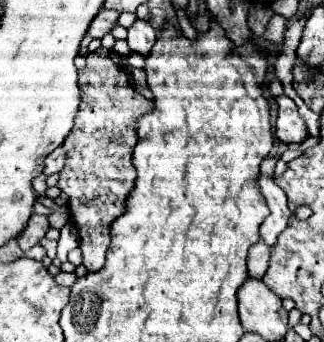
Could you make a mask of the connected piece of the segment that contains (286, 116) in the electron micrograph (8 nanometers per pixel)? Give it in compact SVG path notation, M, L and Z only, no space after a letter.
M278 95L274 99L278 103L278 119L276 119L276 131L274 131L276 137L282 143L302 143L308 131L302 117L298 115L294 101L288 99L286 95Z

